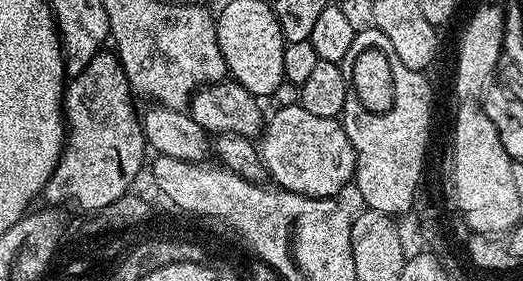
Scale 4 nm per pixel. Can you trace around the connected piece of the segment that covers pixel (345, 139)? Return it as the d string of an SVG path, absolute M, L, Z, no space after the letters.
M299 104L293 107L278 107L275 114L266 118L258 138L259 154L267 168L267 176L278 188L306 197L338 198L340 191L353 181L355 176L355 148L349 143L349 135L343 130L344 122L334 117L312 115Z

